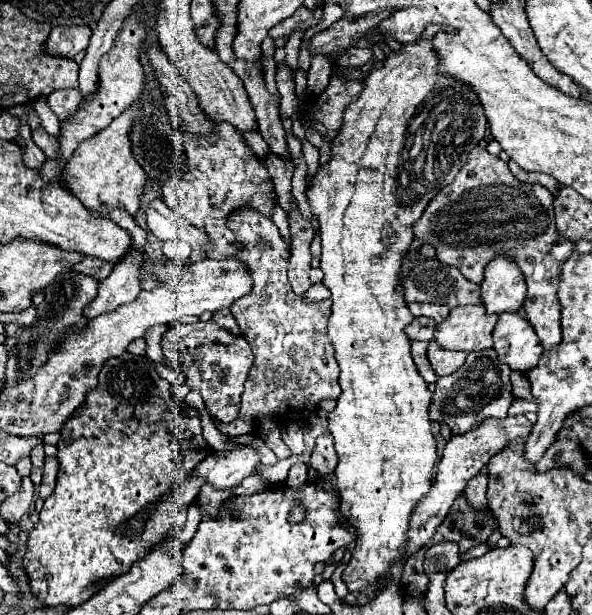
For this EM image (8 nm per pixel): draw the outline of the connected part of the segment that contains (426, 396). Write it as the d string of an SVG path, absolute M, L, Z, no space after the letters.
M428 25L416 43L392 51L382 61L382 67L370 71L358 99L344 109L344 123L330 143L330 161L324 167L318 167L306 189L312 213L320 223L322 283L332 293L328 335L342 369L342 395L336 401L336 409L330 413L330 433L338 453L334 475L338 479L340 511L356 527L354 553L342 571L342 581L352 593L360 591L360 585L384 583L388 573L390 581L398 585L400 571L404 569L404 565L398 563L404 563L400 551L404 549L408 519L424 491L432 485L432 467L438 459L428 419L432 393L410 355L410 339L404 327L414 315L406 307L402 295L404 287L400 285L402 277L398 275L414 239L412 225L420 219L438 191L454 181L458 171L466 165L470 149L484 139L488 127L476 91L464 81L460 83L460 79L440 75L438 71L438 55L432 51L432 39L440 31L456 33L454 27Z

